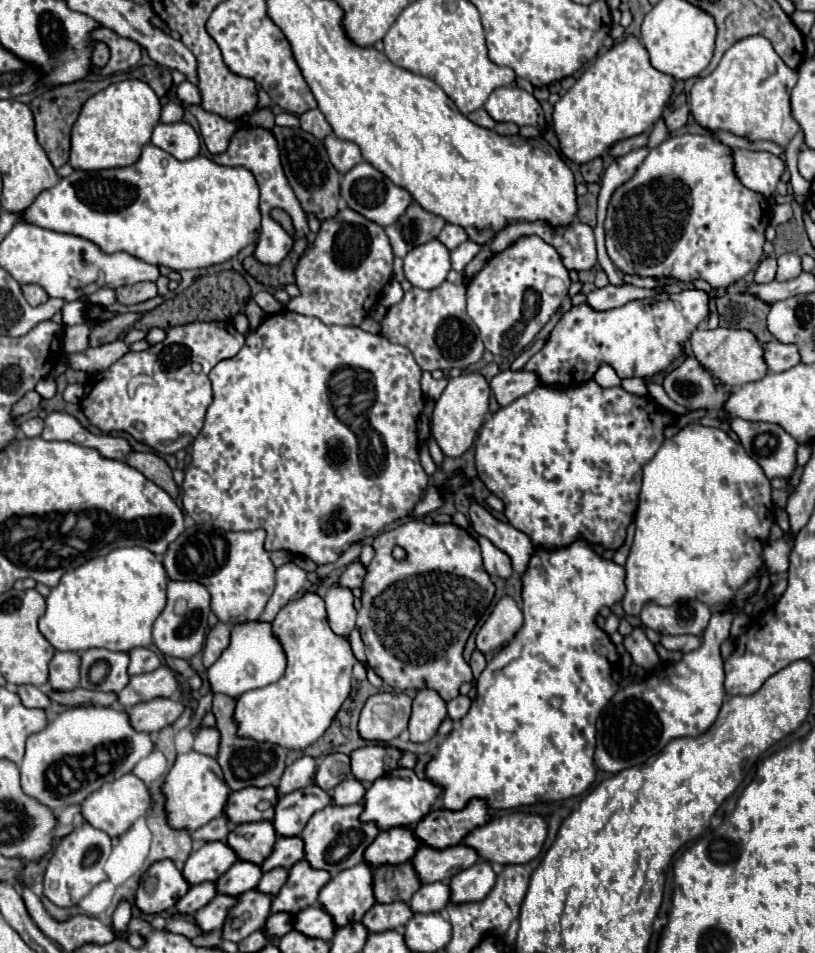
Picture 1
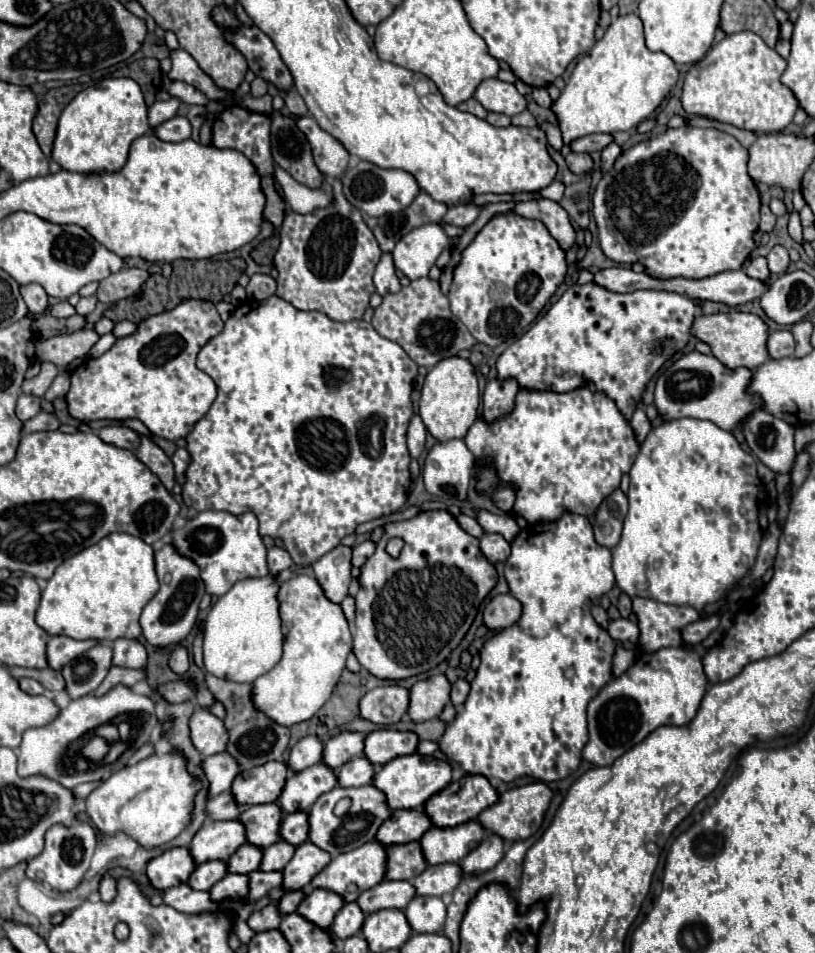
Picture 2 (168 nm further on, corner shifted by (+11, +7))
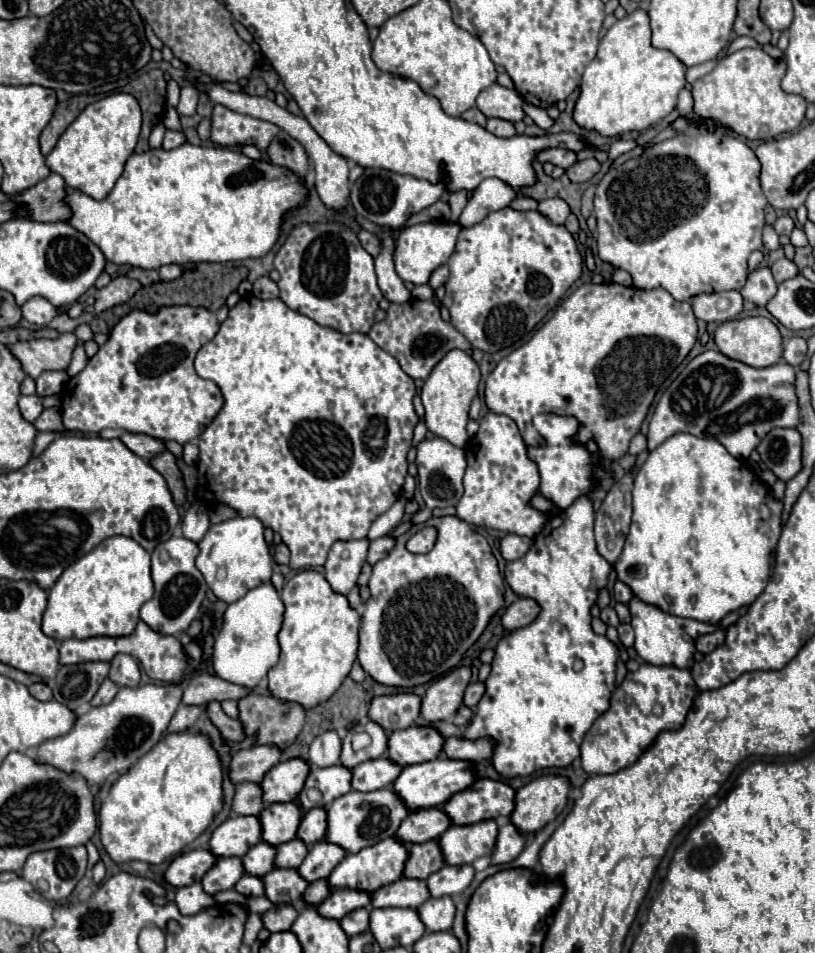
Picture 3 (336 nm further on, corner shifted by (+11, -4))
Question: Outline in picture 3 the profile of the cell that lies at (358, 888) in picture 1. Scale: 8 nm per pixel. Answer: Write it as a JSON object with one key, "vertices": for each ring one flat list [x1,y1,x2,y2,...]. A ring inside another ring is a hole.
{"vertices":[[393,836,385,838,385,840,377,842,375,846,359,850,357,854,347,854,345,860,341,860,341,864,331,872,329,884,331,884,331,888,357,888,357,890,367,890,367,892,379,890,381,886,391,884,403,876,407,856,409,856,407,846,401,840,397,840]]}

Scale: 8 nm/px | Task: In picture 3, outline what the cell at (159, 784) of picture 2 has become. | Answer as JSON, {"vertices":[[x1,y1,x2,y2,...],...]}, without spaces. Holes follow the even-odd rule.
{"vertices":[[179,732,167,734,155,744,135,766,121,774,111,786,107,798,99,810,99,834,101,842,113,862,143,860,149,864,161,864,167,858,179,854,189,842,207,830,215,814,223,808,223,766,211,738,203,732]]}

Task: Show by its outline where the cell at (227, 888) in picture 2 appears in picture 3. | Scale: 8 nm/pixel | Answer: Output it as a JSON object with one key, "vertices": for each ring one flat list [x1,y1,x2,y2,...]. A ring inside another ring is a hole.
{"vertices":[[243,874,241,880,235,884,235,890,247,896,263,896,263,880,259,876]]}

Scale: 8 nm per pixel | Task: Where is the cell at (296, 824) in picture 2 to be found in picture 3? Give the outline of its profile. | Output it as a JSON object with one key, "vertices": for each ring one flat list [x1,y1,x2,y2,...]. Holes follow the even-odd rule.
{"vertices":[[311,808,305,812,301,826,297,830,297,838,305,840,305,844,315,844,323,840,327,834,327,810,325,808]]}

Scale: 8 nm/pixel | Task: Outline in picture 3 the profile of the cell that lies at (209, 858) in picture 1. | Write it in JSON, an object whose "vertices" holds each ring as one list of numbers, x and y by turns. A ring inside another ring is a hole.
{"vertices":[[235,816,227,818,211,836,211,852,223,856,245,856,245,852,261,842,259,816]]}

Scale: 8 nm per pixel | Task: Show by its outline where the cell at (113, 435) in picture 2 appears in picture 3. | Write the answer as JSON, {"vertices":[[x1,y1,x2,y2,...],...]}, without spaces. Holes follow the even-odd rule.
{"vertices":[[123,432,121,434,121,440,125,442,125,446,135,452,137,456,141,456,143,460,151,460,159,454,163,454,167,448,165,448,165,442,163,440,157,440,157,438,151,438,147,434,131,434,131,432]]}

